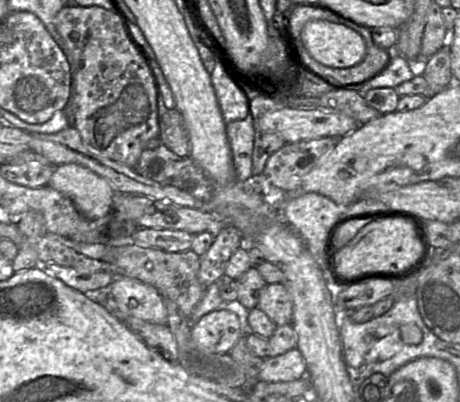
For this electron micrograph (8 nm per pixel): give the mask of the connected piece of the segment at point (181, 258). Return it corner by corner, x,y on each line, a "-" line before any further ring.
46,232
37,242
38,260
46,264
72,267
80,273
112,272
140,280
155,287
163,298
173,300
186,317
190,316
203,297
206,288
198,279
200,256
192,249
184,252
164,252
156,248
141,248
129,238
117,244
85,243

